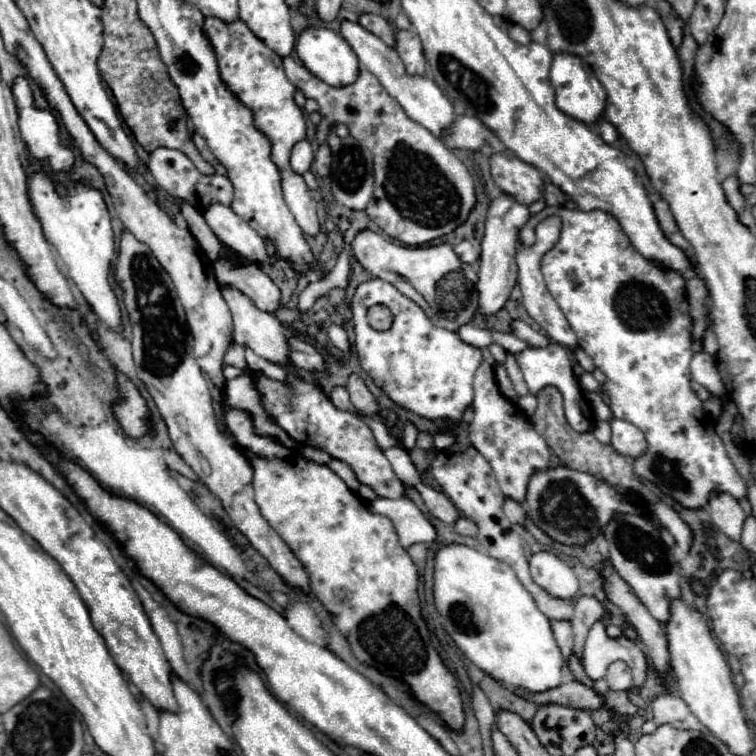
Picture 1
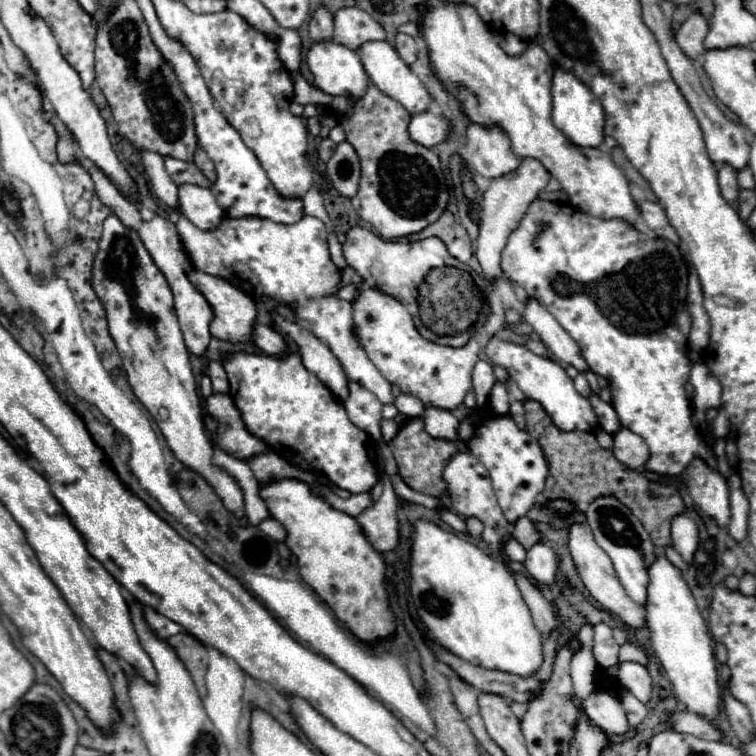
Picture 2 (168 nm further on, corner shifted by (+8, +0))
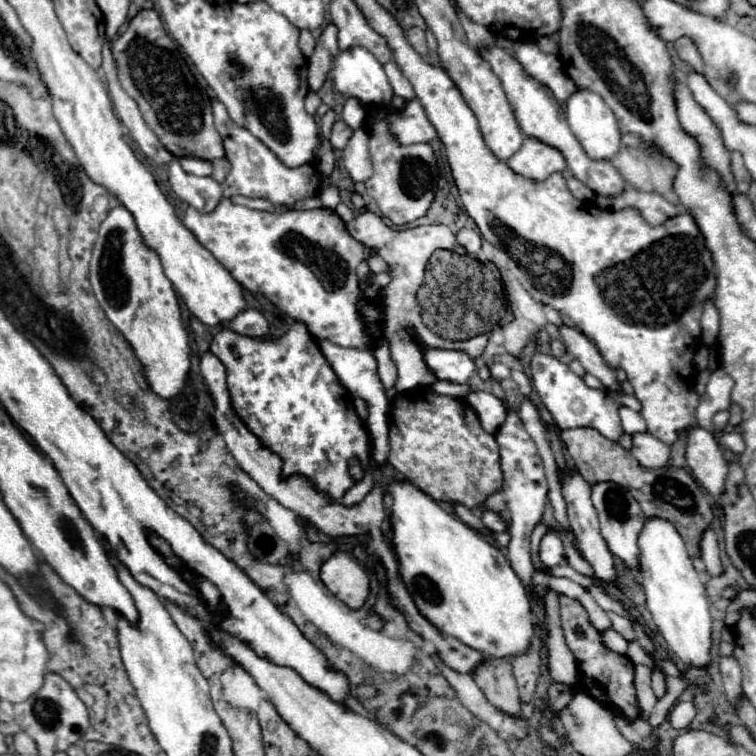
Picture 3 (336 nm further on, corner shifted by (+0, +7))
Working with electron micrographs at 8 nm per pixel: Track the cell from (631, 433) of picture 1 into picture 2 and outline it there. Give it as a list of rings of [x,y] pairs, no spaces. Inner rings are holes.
[[[620,428],[618,432],[612,434],[612,438],[614,438],[612,452],[622,464],[626,464],[632,470],[638,470],[644,466],[650,452],[648,452],[646,442],[640,436],[636,436],[634,432],[630,432],[626,428]]]

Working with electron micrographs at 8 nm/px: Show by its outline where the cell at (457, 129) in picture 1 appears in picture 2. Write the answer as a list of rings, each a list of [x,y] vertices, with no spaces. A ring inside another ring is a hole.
[[[424,112],[424,114],[412,116],[408,132],[414,142],[418,142],[426,148],[432,148],[432,146],[438,146],[450,138],[452,124],[442,114]]]

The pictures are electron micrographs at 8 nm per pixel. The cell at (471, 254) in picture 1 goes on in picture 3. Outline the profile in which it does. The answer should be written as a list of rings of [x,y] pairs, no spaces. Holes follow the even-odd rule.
[[[464,227],[462,231],[456,233],[456,239],[458,239],[458,243],[460,243],[468,253],[478,253],[482,239],[480,239],[480,233],[478,233],[476,229]]]

